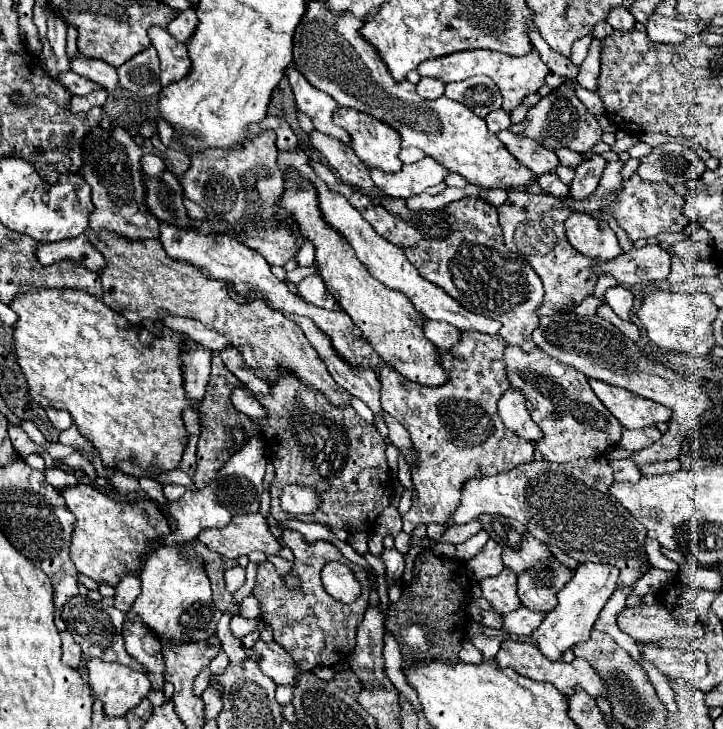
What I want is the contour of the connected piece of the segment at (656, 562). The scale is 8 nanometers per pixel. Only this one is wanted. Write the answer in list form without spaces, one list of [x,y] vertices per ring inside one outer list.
[[[648,539],[648,541],[644,543],[644,549],[646,549],[646,555],[648,555],[652,567],[658,567],[658,569],[664,569],[664,571],[670,571],[670,573],[676,573],[676,571],[678,571],[678,565],[676,565],[674,561],[670,561],[668,557],[662,555],[660,543]]]

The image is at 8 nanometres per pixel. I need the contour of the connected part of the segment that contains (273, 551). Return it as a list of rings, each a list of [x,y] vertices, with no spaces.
[[[260,513],[236,515],[236,519],[222,529],[204,529],[198,539],[212,551],[234,559],[252,551],[262,551],[266,555],[278,555],[282,551],[280,541],[270,533]]]

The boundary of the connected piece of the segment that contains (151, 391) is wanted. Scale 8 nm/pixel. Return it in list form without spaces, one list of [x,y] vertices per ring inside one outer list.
[[[36,287],[28,295],[16,295],[10,309],[18,315],[14,323],[14,353],[18,365],[28,381],[30,397],[44,409],[64,409],[72,415],[74,425],[90,439],[90,443],[100,451],[100,459],[106,467],[114,467],[118,459],[128,461],[130,455],[136,457],[136,465],[162,473],[176,469],[184,441],[188,433],[184,429],[180,411],[192,403],[184,397],[182,389],[182,369],[180,369],[180,341],[162,323],[156,325],[160,335],[144,327],[130,325],[120,313],[106,307],[102,299],[88,295],[86,291],[64,289],[52,291]]]

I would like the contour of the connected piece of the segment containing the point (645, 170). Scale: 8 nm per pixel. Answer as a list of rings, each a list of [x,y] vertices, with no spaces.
[[[664,143],[654,147],[646,157],[640,157],[638,175],[644,181],[664,181],[668,185],[688,183],[706,171],[706,163],[680,143]]]

